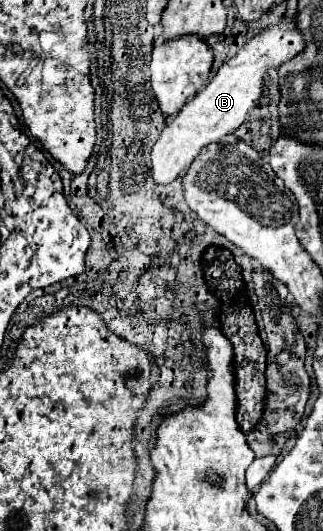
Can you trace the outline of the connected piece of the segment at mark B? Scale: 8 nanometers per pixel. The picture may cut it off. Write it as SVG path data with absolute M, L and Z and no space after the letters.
M282 19L278 25L268 27L260 35L252 37L236 57L226 61L214 79L194 97L190 99L182 111L164 127L160 137L156 139L152 147L152 177L158 185L172 183L184 169L190 167L198 151L214 141L220 141L220 137L234 133L250 109L258 105L258 99L262 95L262 81L264 75L268 75L270 67L278 67L280 63L294 57L294 53L302 51L302 35L294 29L294 19Z

